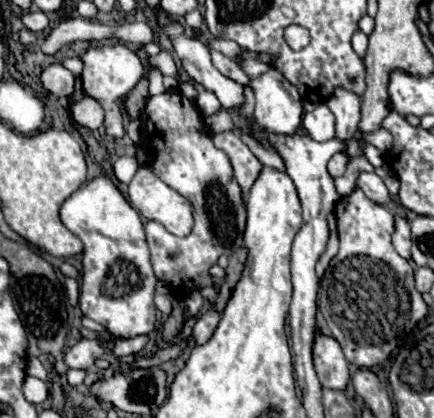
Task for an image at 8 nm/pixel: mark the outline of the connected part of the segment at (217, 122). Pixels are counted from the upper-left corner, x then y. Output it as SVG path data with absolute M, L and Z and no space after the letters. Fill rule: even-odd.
M226 111L218 113L218 115L212 115L212 117L206 117L204 123L208 125L208 131L210 133L224 133L224 131L232 131L234 125L232 125L232 119Z

